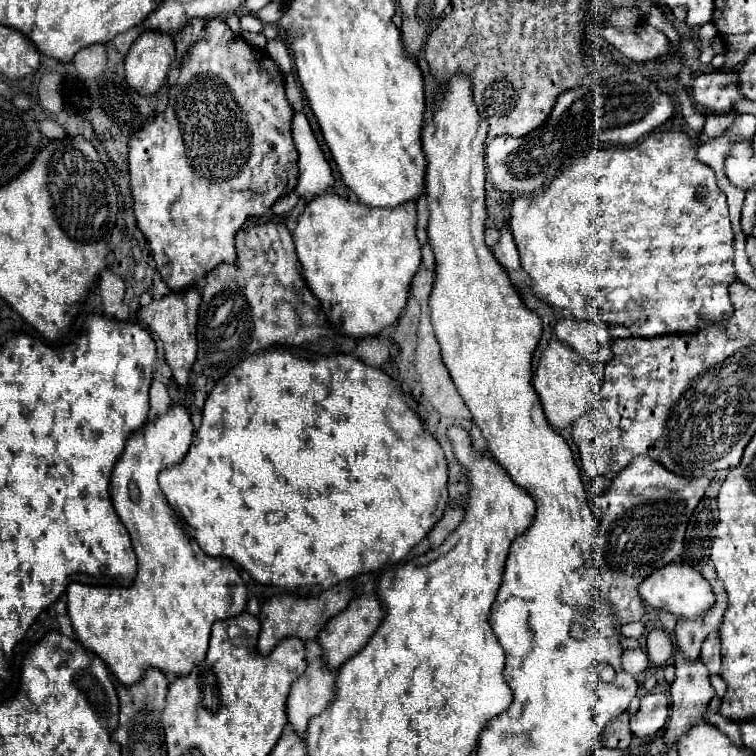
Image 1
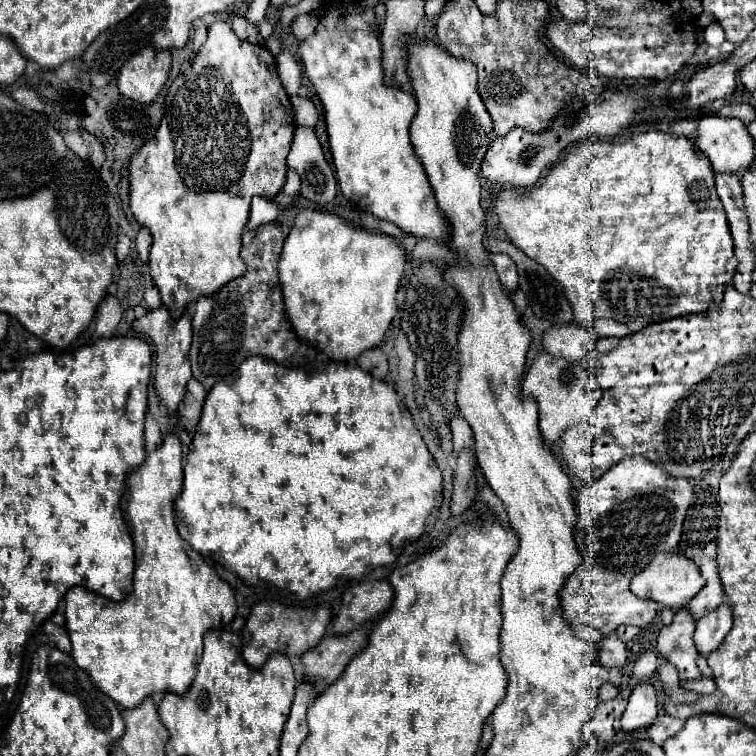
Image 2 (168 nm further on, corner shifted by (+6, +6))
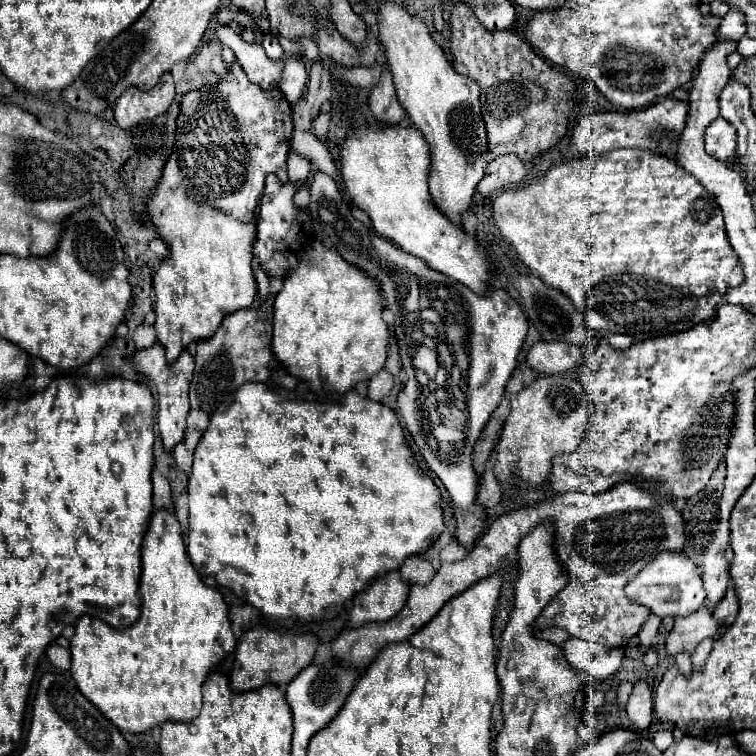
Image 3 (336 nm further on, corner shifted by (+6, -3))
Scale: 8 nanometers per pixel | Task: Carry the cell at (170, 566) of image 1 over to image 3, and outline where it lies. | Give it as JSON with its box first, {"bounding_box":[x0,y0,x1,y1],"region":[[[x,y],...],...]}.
{"bounding_box":[71,511,235,733],"region":[[[153,511],[143,547],[141,575],[141,617],[129,627],[115,631],[95,617],[81,617],[71,639],[71,675],[79,691],[115,725],[121,733],[147,733],[165,721],[193,721],[201,711],[201,687],[209,673],[235,651],[235,635],[227,617],[223,595],[207,587],[191,565],[181,539],[179,521],[169,511]]]}

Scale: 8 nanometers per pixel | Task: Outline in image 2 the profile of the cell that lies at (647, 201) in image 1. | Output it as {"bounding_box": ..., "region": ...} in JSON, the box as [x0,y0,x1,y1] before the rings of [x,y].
{"bounding_box":[495,130,737,332],"region":[[[649,130],[643,134],[635,134],[633,138],[622,142],[587,140],[577,148],[569,150],[565,160],[555,164],[539,186],[529,190],[503,190],[497,198],[495,212],[511,242],[517,248],[521,248],[531,260],[541,264],[563,286],[565,296],[573,308],[575,322],[579,324],[593,322],[593,318],[611,318],[625,324],[631,332],[637,332],[637,330],[643,330],[647,324],[655,324],[661,320],[669,320],[669,318],[685,316],[693,312],[705,312],[711,306],[711,302],[715,304],[721,302],[725,288],[731,284],[733,270],[737,268],[737,258],[733,254],[733,238],[731,238],[723,204],[717,196],[711,162],[703,152],[699,152],[693,146],[689,138],[677,136],[677,134]]]}

